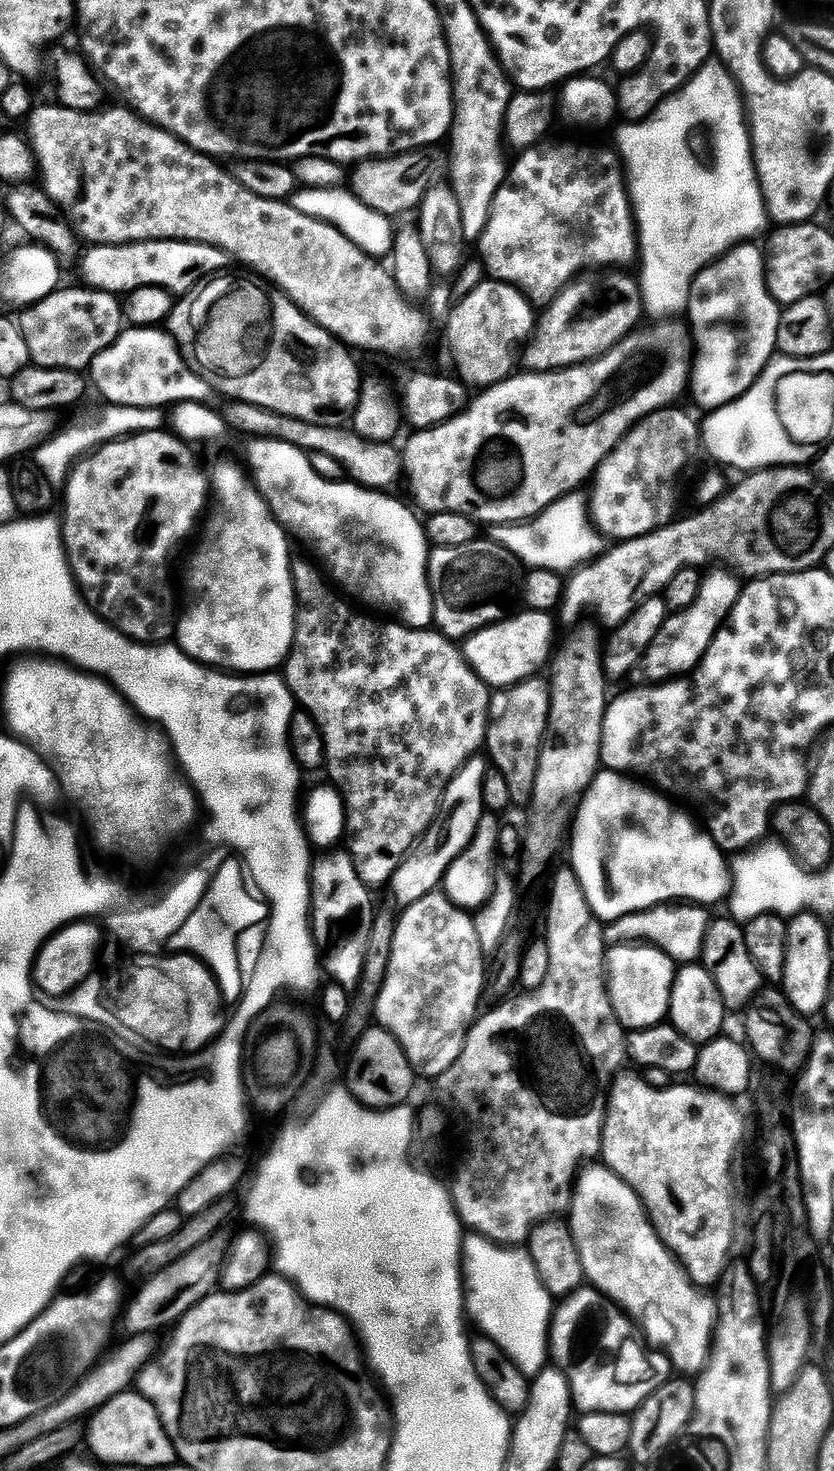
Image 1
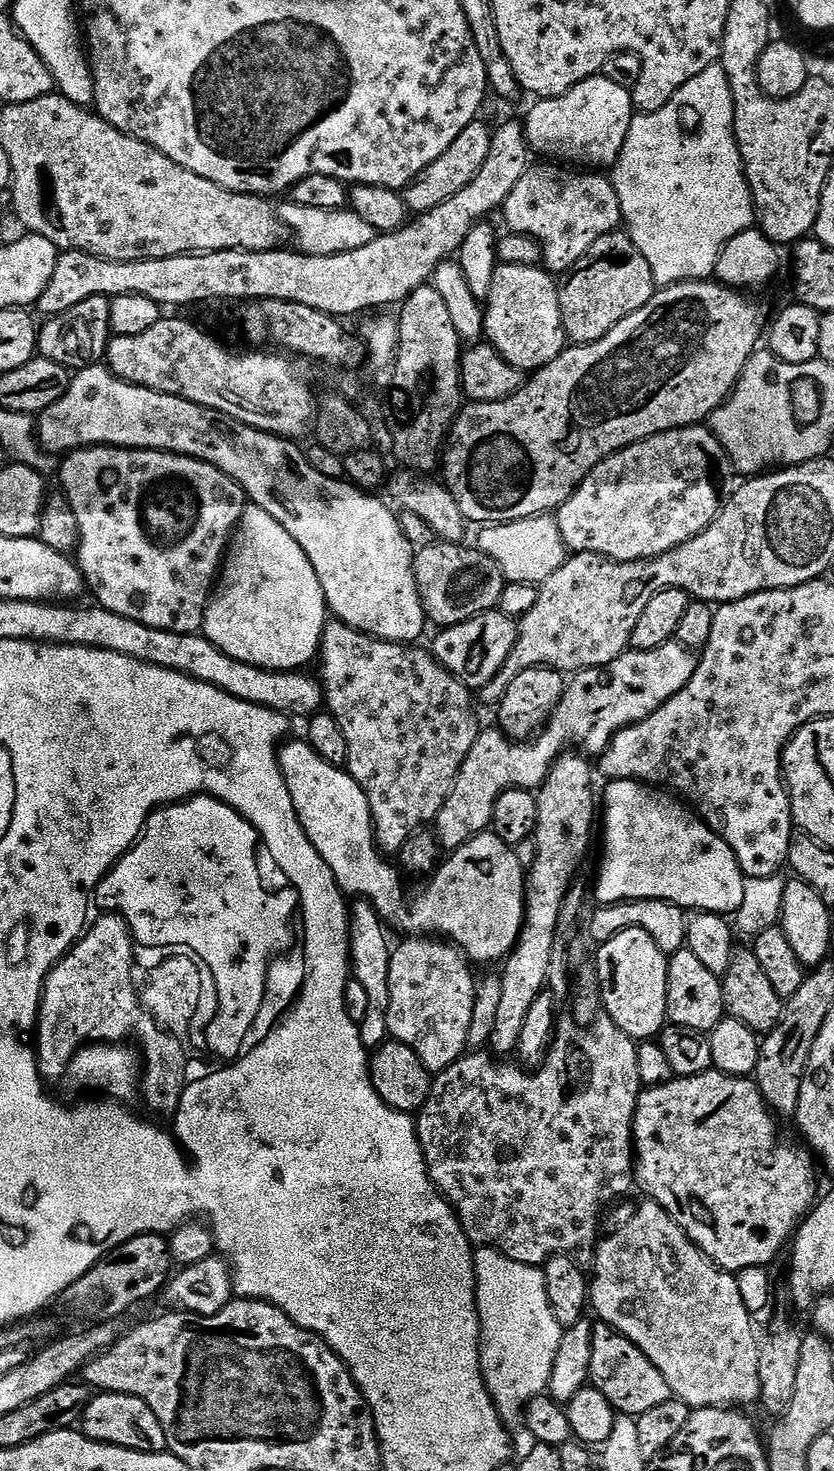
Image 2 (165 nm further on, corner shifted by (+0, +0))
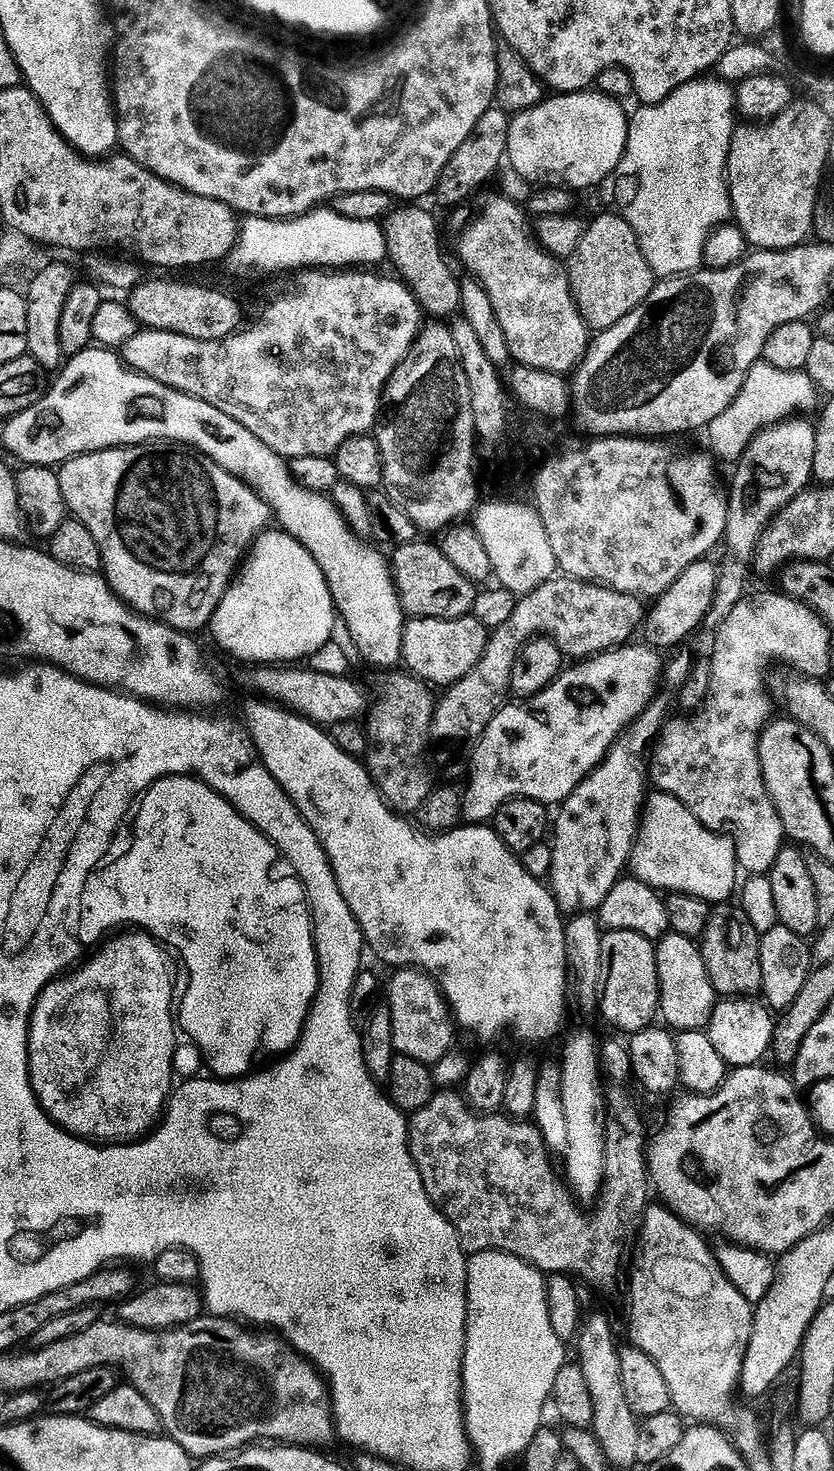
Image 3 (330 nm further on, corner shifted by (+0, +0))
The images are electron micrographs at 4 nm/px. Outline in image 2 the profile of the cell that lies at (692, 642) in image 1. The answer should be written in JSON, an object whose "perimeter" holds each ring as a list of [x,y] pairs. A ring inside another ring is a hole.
{"perimeter":[[[669,642],[645,652],[629,650],[614,658],[614,662],[610,662],[604,668],[588,668],[585,672],[575,673],[567,681],[564,696],[552,712],[546,727],[535,738],[527,742],[513,742],[496,726],[492,726],[489,732],[488,729],[481,731],[462,762],[460,773],[456,775],[456,781],[450,790],[450,798],[446,798],[446,806],[442,806],[434,821],[434,831],[441,849],[460,848],[467,840],[485,831],[491,825],[494,802],[498,794],[502,794],[507,788],[538,789],[556,760],[569,751],[568,744],[576,743],[578,746],[576,748],[581,753],[592,758],[599,757],[600,753],[608,749],[612,739],[626,726],[637,724],[642,718],[654,714],[658,706],[662,706],[671,696],[678,694],[678,690],[682,690],[682,686],[690,682],[697,663],[697,653],[677,642]]]}

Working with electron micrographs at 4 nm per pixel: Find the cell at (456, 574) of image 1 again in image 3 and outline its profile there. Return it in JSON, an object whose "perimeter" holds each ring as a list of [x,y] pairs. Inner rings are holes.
{"perimeter":[[[401,544],[390,556],[392,582],[405,613],[412,618],[438,618],[439,620],[457,620],[472,615],[476,601],[477,585],[468,580],[450,562],[443,547],[432,544]]]}

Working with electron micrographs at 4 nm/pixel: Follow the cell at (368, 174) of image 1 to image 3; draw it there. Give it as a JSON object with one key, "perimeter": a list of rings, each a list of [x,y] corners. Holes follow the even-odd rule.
{"perimeter":[[[494,106],[482,114],[482,118],[476,127],[476,134],[471,136],[450,158],[448,165],[444,167],[444,173],[440,175],[440,181],[434,193],[437,200],[444,208],[452,208],[455,204],[464,204],[479,188],[484,188],[496,176],[500,167],[505,167],[508,154],[508,139],[510,138],[510,126],[512,116],[503,108]]]}

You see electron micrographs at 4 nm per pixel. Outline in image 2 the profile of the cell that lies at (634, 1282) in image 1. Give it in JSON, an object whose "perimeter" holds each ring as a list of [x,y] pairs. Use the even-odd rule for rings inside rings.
{"perimeter":[[[644,1202],[609,1238],[605,1248],[595,1249],[595,1256],[596,1277],[593,1275],[590,1280],[591,1311],[596,1311],[603,1323],[621,1332],[650,1358],[650,1362],[654,1362],[675,1399],[686,1402],[693,1410],[755,1405],[759,1401],[760,1344],[752,1329],[753,1313],[746,1310],[742,1294],[738,1294],[736,1277],[710,1262],[662,1206]]]}

